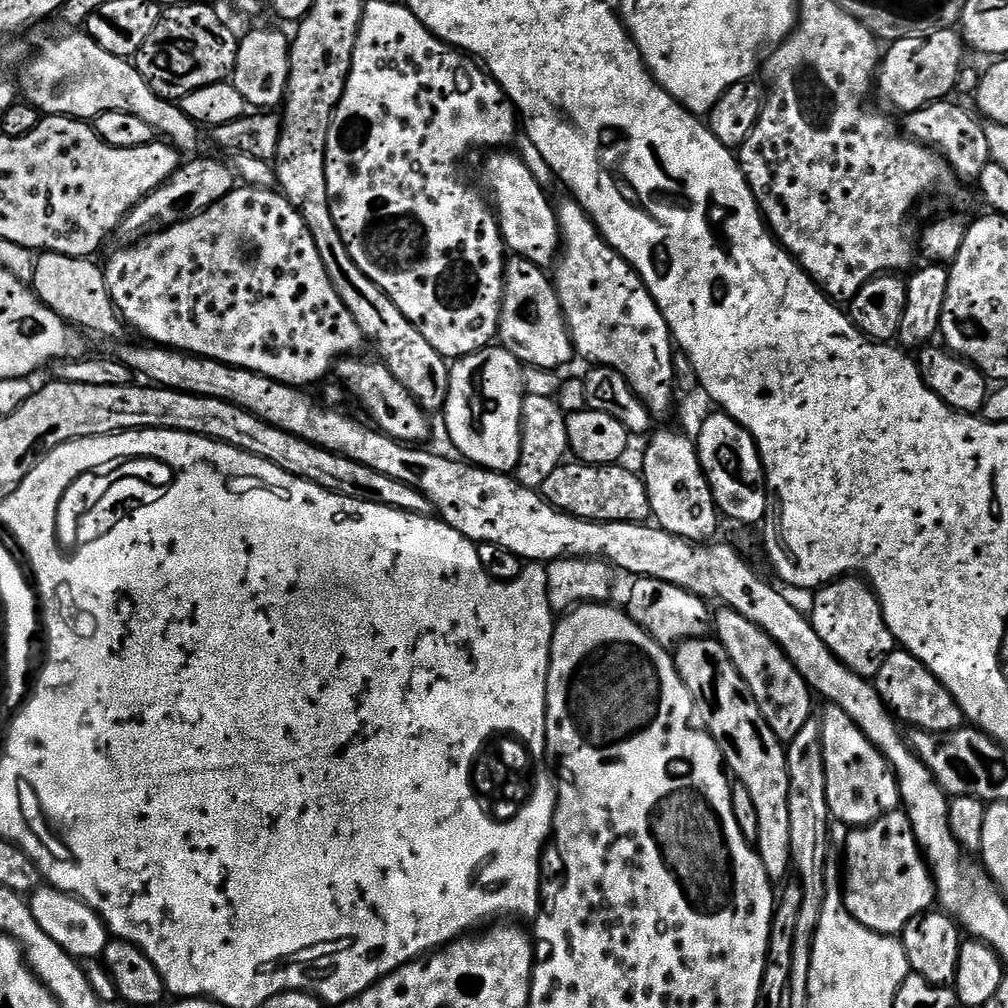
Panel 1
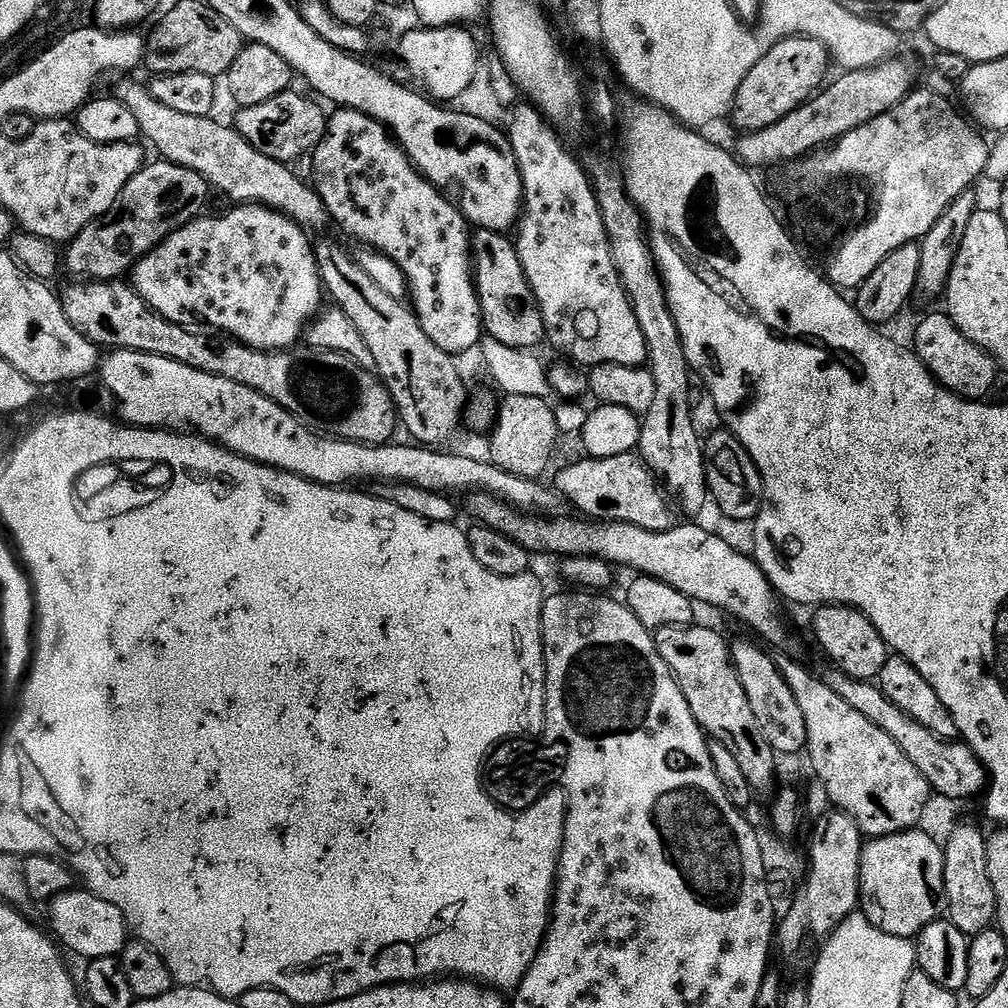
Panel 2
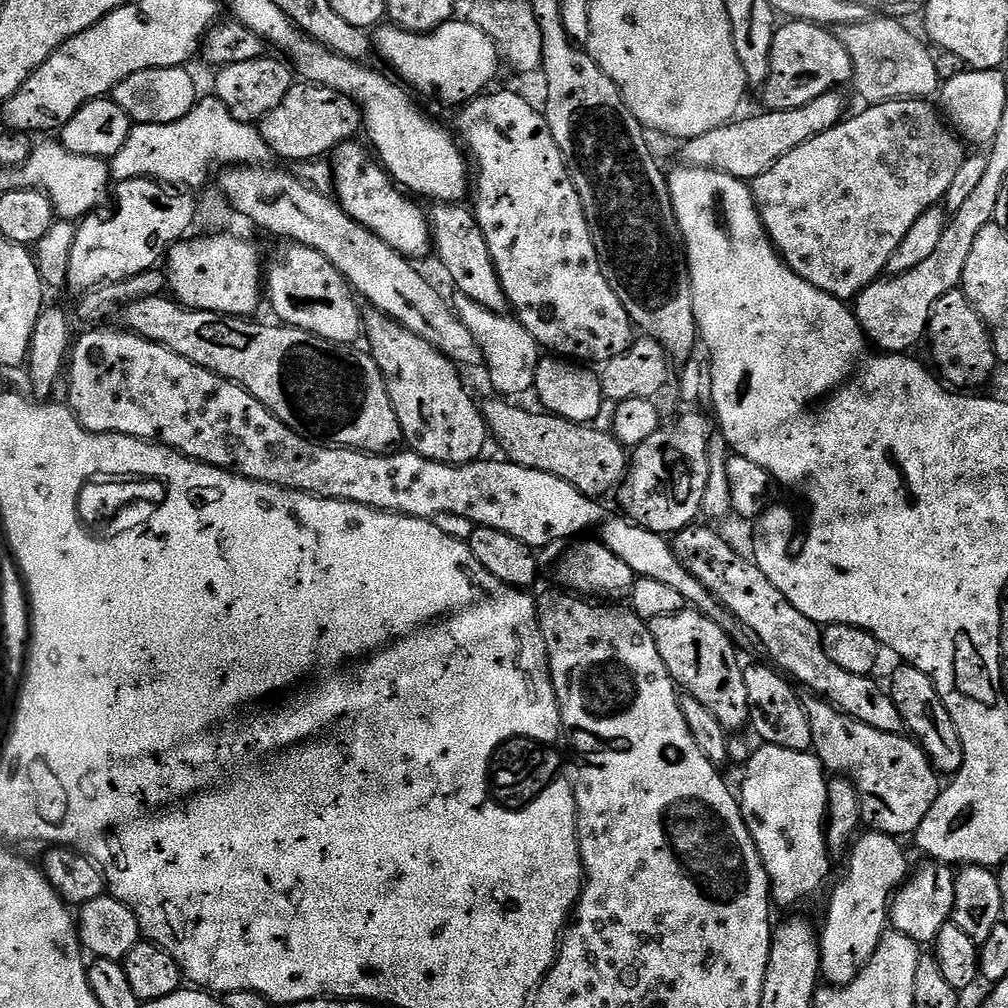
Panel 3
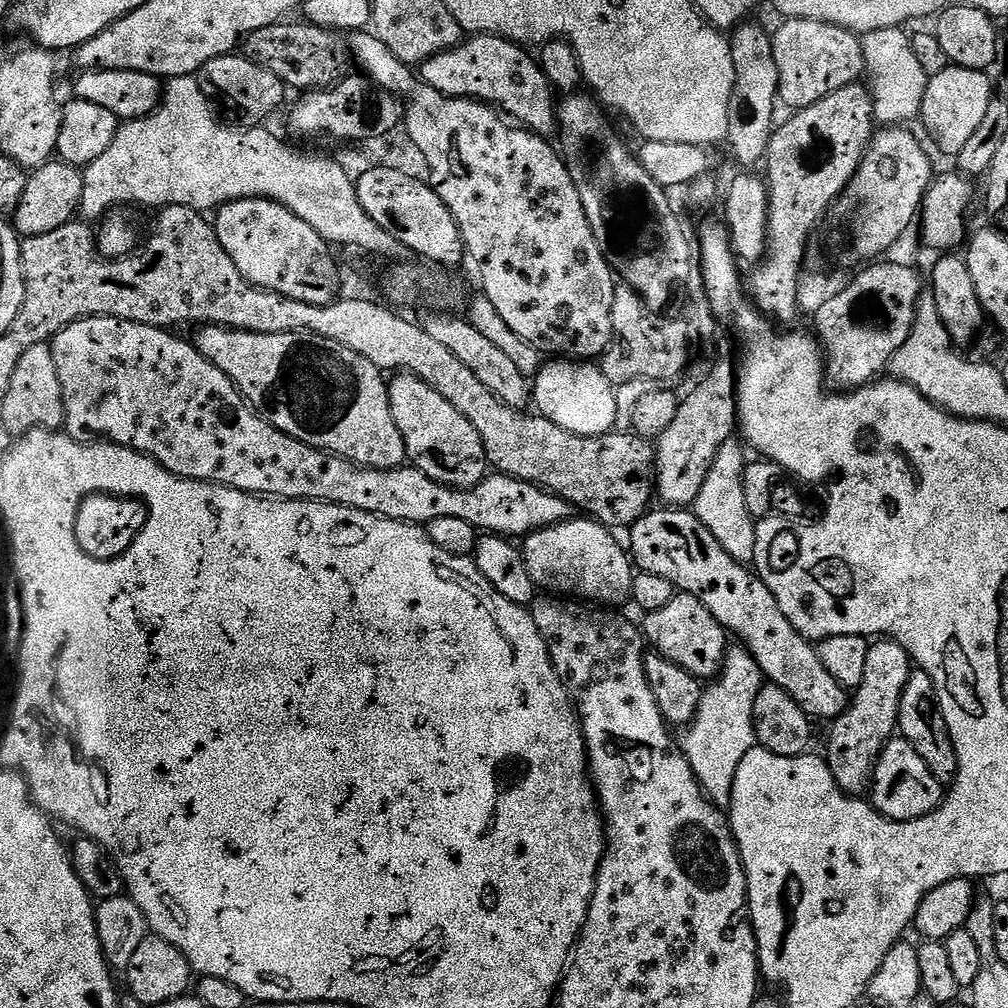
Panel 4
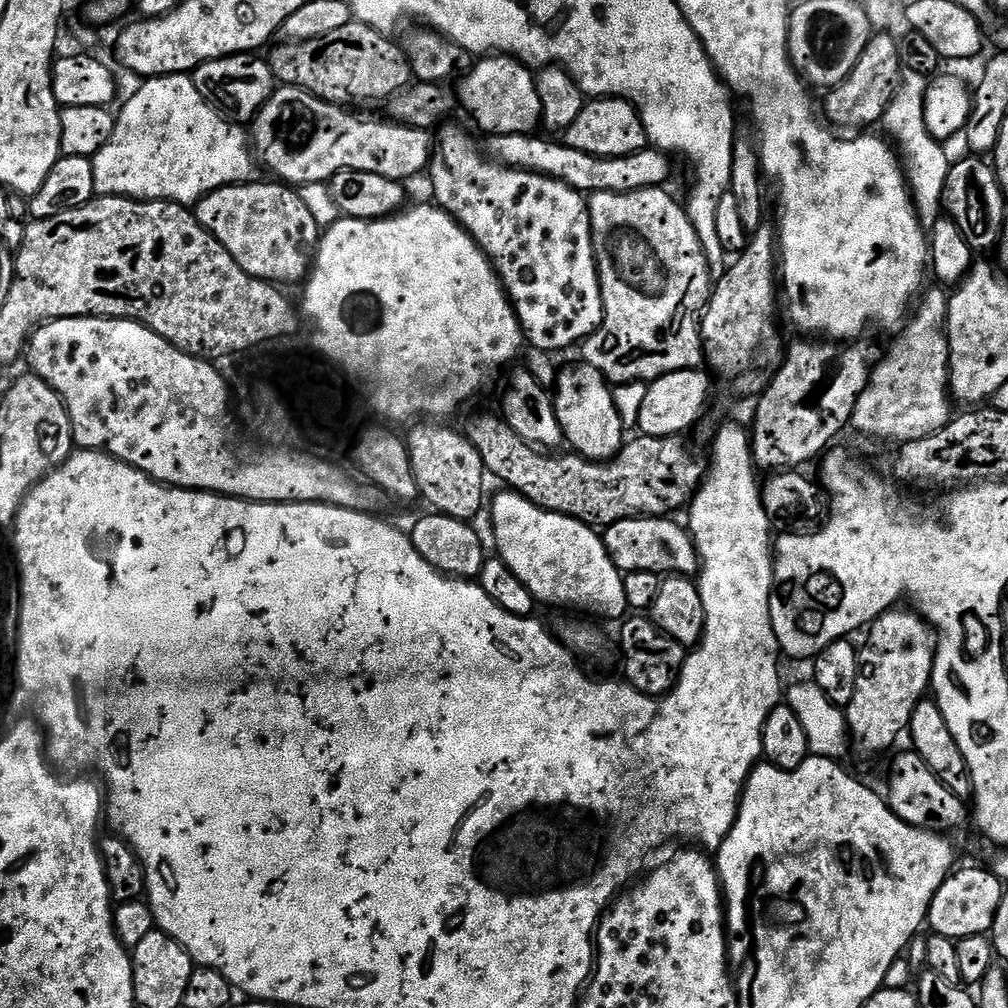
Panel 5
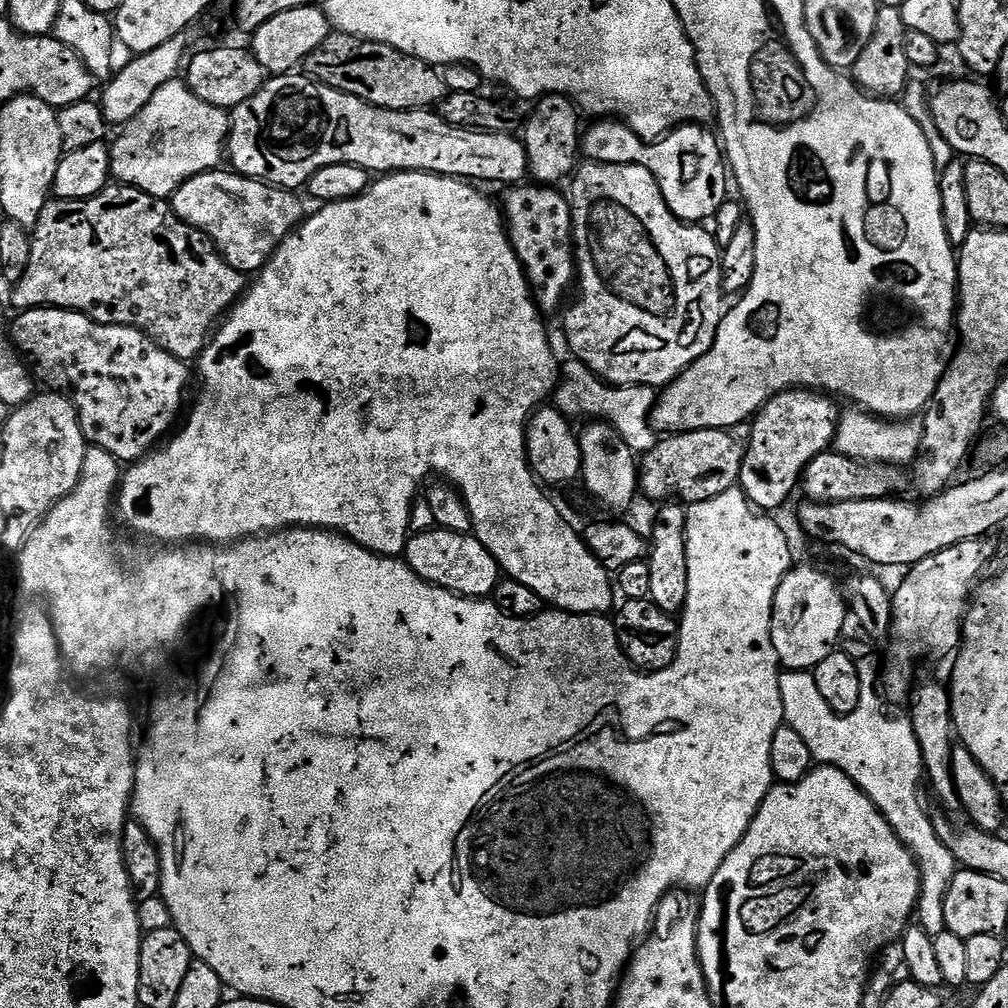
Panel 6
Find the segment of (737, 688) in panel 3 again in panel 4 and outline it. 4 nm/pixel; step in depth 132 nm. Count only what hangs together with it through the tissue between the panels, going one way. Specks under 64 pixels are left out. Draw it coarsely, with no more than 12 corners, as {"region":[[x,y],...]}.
{"region":[[689,592],[643,617],[659,655],[708,682],[729,633]]}

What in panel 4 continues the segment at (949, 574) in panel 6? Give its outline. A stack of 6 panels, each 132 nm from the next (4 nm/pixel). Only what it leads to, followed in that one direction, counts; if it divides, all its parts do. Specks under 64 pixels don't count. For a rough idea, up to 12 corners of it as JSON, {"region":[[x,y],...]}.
{"region":[[880,638],[831,721],[826,759],[844,795],[872,787],[914,671]]}

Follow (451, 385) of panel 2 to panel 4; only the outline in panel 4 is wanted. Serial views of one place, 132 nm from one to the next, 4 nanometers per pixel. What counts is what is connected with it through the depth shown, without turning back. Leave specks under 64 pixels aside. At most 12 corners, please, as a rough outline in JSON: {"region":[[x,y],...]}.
{"region":[[396,374],[390,410],[407,463],[447,488],[490,465],[478,430],[438,390]]}

